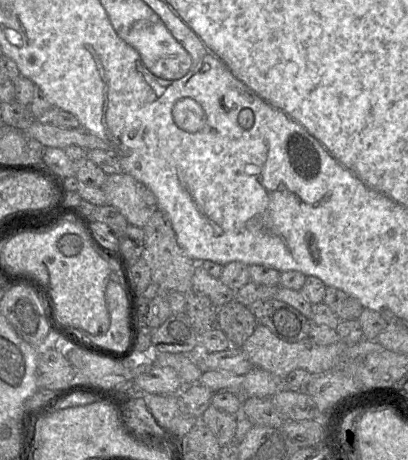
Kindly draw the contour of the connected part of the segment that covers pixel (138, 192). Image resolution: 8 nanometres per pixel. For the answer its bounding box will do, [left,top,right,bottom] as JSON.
[101,173,159,228]

